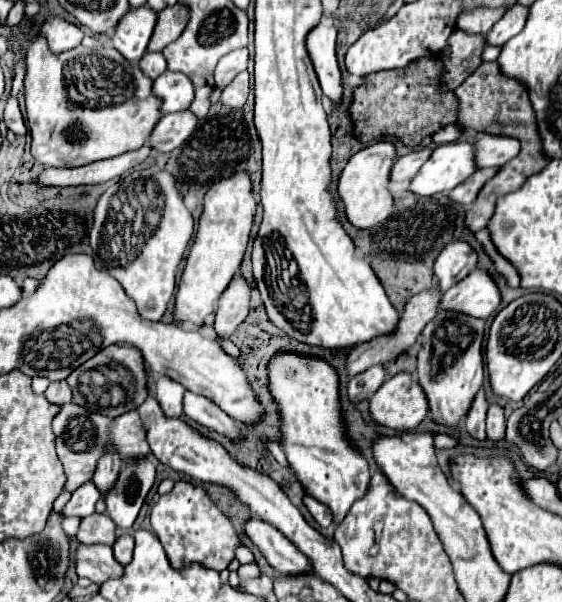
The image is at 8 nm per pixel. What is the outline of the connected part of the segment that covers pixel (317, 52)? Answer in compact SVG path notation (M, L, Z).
M320 22L316 30L306 36L306 50L314 62L322 92L334 104L342 96L342 72L336 60L336 28L330 22Z

